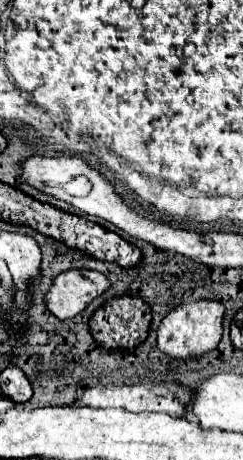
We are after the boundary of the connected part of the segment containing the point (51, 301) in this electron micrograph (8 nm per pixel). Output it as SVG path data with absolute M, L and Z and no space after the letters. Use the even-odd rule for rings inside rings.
M66 270L54 276L46 292L46 308L56 318L72 318L108 288L108 278L94 270Z

